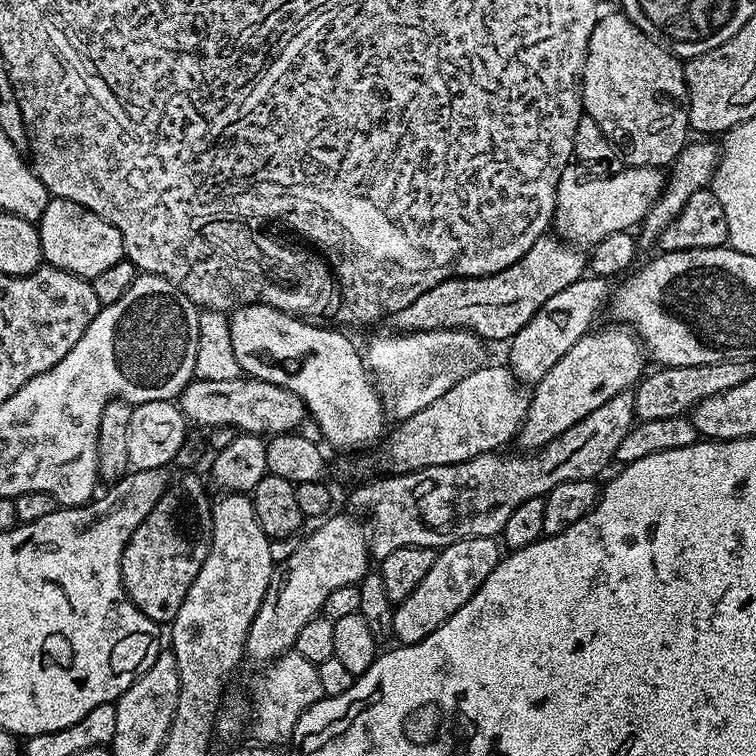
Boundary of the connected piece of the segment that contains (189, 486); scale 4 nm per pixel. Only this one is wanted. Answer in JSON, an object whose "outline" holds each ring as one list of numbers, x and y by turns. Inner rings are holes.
{"outline":[[192,472,177,480,175,477,154,510,146,514,142,526,134,530,122,554,122,582,134,606,156,624,171,625,182,602,186,602,186,590,190,590,202,562,206,562,211,541,212,500,203,482]]}

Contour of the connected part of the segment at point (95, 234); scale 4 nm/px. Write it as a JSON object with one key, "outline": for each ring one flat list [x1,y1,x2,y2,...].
{"outline":[[49,199,38,227,45,261,53,268,91,278,114,266,114,262,125,259,122,234,118,234,118,230,113,224,106,222,106,218,94,214,94,210,86,210,86,206,78,202]]}

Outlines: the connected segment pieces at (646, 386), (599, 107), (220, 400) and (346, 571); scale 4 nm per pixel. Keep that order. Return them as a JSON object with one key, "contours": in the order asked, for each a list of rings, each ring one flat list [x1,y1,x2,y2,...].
{"contours":[[[723,360,702,366,674,366,673,368,657,367,657,372,649,371,635,385,637,421,661,420,671,416,682,416,691,413,698,402,738,386,742,379,741,361]],[[615,10,609,16,601,15,590,34,588,53,584,59,584,74,580,78,580,99,583,111,606,134,606,138,623,150,625,165,634,168,663,169,671,165,676,155,689,143,688,91,684,81,684,64,681,57,661,44,654,36,649,36,623,11]],[[193,378,178,397,178,407,184,413,185,421,201,424,204,430,214,428,235,428,244,434,271,438,285,432,296,432,299,424,306,420,306,409,304,402,298,394,286,390,277,384,271,384,265,380,254,380,251,378,237,378,234,380,197,380]],[[329,515,316,524,317,528,305,540,297,543,290,558,273,567,270,586,248,631,246,652,249,657,253,656,259,662,271,662,283,656,295,645,302,626,321,615,331,592,338,590,338,586,359,585,360,579,368,575,368,532,361,521,360,524,344,516]]]}

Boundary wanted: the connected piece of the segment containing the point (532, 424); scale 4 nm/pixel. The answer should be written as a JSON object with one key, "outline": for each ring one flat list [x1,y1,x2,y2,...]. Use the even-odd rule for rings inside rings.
{"outline":[[619,322,609,325,609,328,597,327,595,330,589,330,585,336,578,338,578,342,574,342,574,346,570,346,570,350,566,350,566,354,562,354,562,358,558,358,558,362,554,362,554,366,550,366,550,370,531,389,528,413,520,426,520,431,514,437,515,443,521,444,521,449,545,448,550,442,554,442,554,438,558,438,558,434,570,430,574,422,582,422,586,414,598,410,602,402,610,402,614,394,629,391,645,375,646,352,641,345,640,337,631,328]]}

